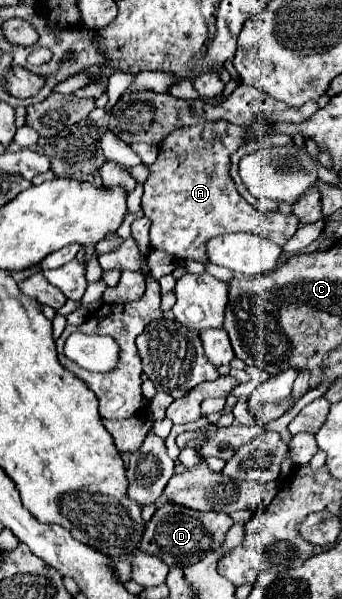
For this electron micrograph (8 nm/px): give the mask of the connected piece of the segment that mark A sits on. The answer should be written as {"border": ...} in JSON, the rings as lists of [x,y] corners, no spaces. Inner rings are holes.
{"border":[[[226,119],[204,121],[190,127],[176,127],[158,147],[158,159],[146,165],[150,171],[144,183],[142,211],[152,221],[150,247],[164,251],[176,261],[194,259],[210,263],[206,243],[224,233],[248,231],[284,245],[298,229],[294,213],[262,213],[248,203],[230,177],[230,155],[248,141],[248,127],[234,125]]]}

